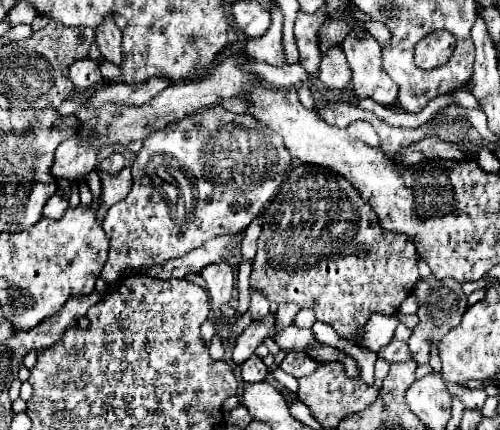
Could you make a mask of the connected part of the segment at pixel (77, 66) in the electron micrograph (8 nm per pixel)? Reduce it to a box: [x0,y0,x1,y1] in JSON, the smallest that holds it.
[68,59,102,89]

